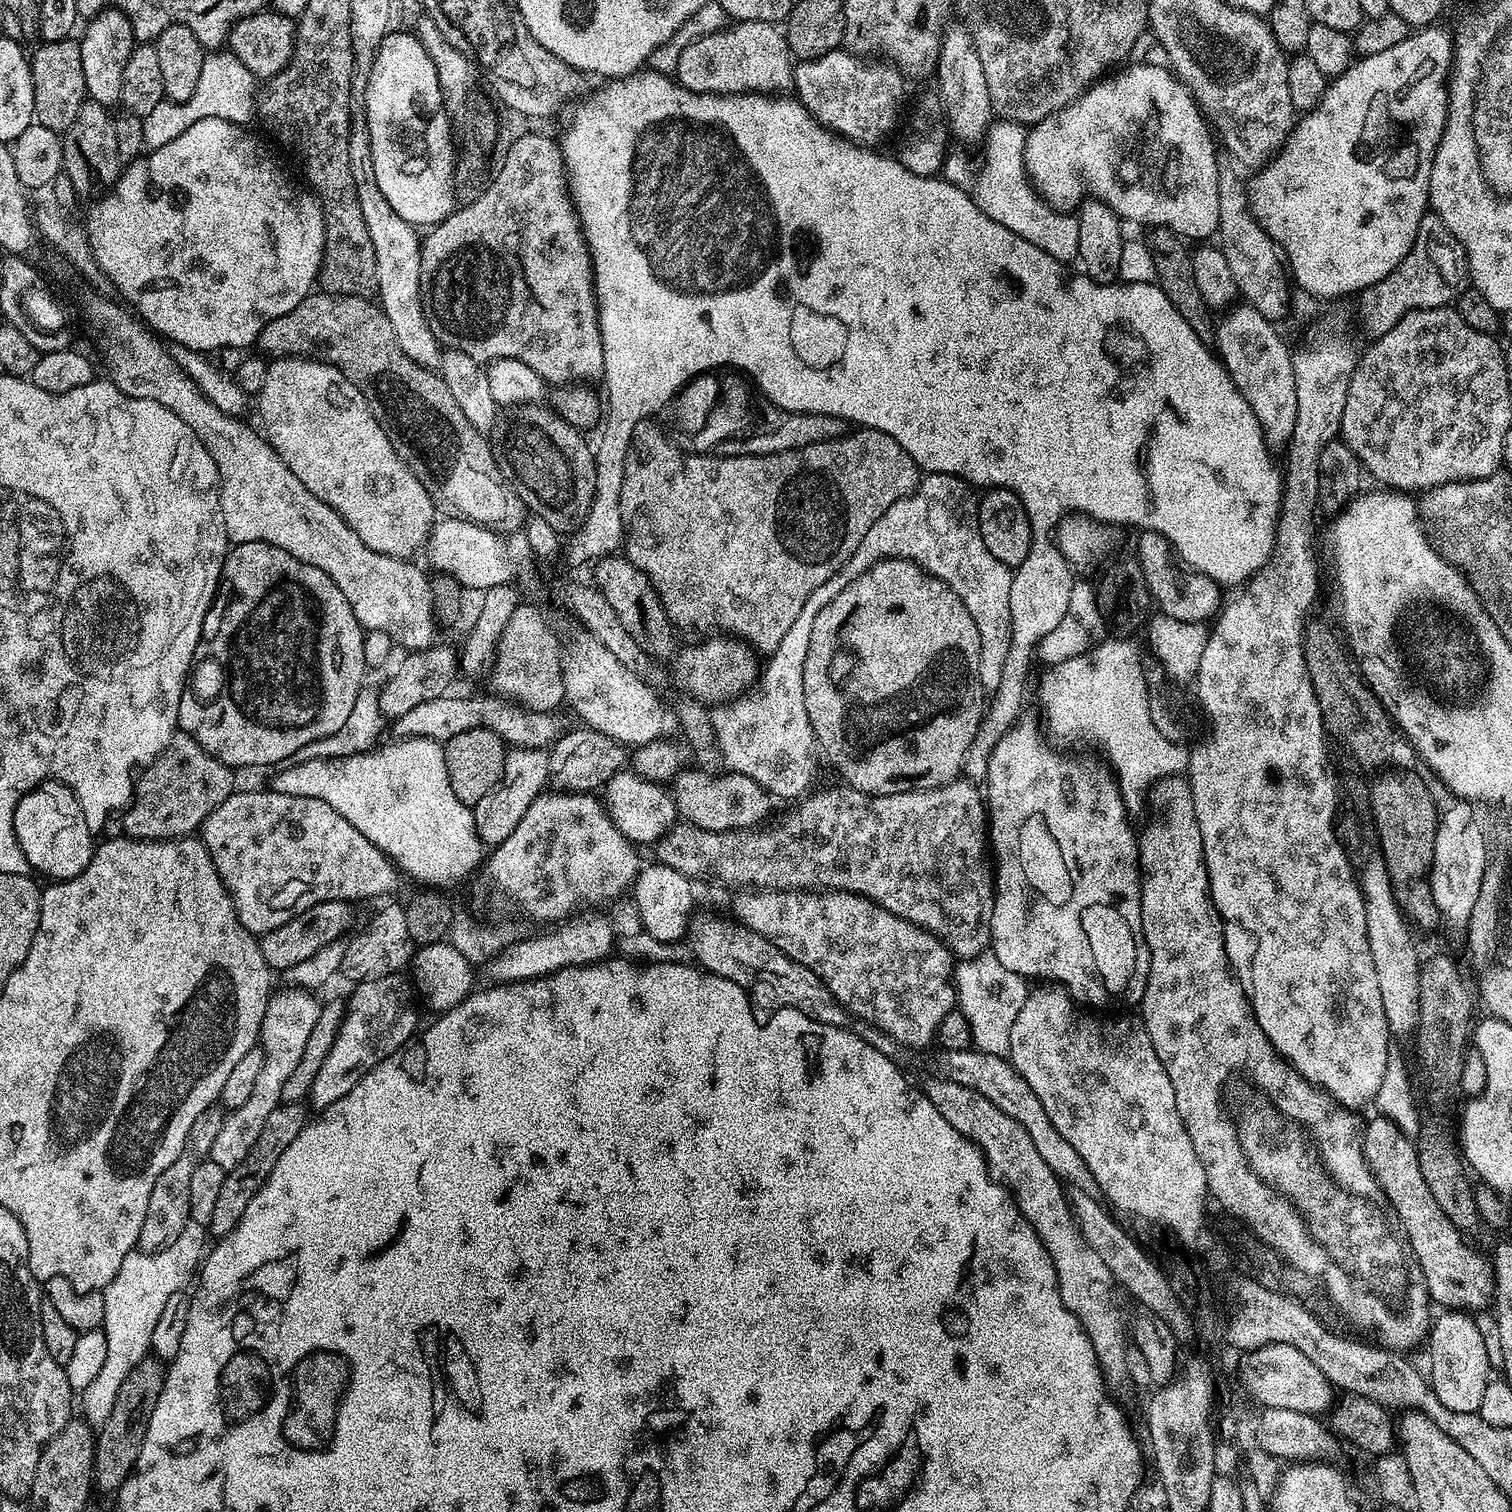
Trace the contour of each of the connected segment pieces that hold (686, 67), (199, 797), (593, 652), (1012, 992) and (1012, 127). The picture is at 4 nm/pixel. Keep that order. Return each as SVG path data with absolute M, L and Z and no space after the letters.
M742 20L685 44L676 60L674 76L692 92L712 92L716 96L784 94L793 87L794 57L788 49L788 37L770 22Z
M177 730L170 738L166 750L162 750L162 754L158 754L154 763L139 773L134 784L132 802L122 816L124 836L134 840L174 840L193 835L203 825L205 818L227 796L232 795L234 791L232 776L234 776L233 769L220 760L215 760L194 737Z
M581 633L572 644L572 659L563 666L564 698L585 727L606 734L630 748L644 746L663 737L666 714L656 698L653 685L638 678L603 646L602 642Z
M991 954L973 956L970 960L960 960L954 968L956 1002L959 1011L968 1020L972 1031L971 1043L976 1051L1007 1057L1010 1050L1010 1030L1018 1018L1018 1010L1026 1002L1030 984L1025 977L1006 970L1002 962Z
M995 121L986 132L982 146L982 162L974 169L973 162L962 152L954 149L944 159L942 176L951 184L958 185L987 217L1014 234L1044 249L1052 257L1064 263L1071 263L1078 257L1077 217L1061 212L1040 196L1028 178L1025 170L1025 129L1012 121Z

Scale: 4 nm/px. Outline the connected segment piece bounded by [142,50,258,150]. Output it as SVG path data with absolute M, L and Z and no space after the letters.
M216 50L211 54L205 55L202 62L202 75L198 78L198 86L194 86L194 94L190 94L190 98L186 98L186 102L178 102L177 104L165 98L161 104L154 106L154 110L150 110L150 114L142 117L144 125L142 126L142 138L144 139L145 149L161 148L166 146L166 142L174 142L174 138L178 138L178 134L186 134L186 130L190 130L190 126L194 126L194 122L202 122L202 118L222 118L229 120L231 124L247 125L248 119L253 119L254 113L258 108L258 79L238 60L236 56L228 50Z

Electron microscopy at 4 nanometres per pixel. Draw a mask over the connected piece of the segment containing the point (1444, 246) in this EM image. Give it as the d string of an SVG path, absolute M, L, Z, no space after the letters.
M1426 214L1410 246L1410 254L1406 254L1406 258L1402 258L1402 262L1398 262L1398 266L1382 278L1382 282L1365 289L1362 296L1364 303L1360 306L1360 324L1368 338L1381 336L1389 332L1407 312L1455 305L1469 284L1468 259L1458 238L1450 234L1440 216Z

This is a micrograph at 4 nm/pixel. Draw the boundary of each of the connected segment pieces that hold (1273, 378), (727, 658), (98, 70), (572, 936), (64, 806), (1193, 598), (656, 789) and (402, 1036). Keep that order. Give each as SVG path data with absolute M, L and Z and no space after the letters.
M1247 302L1229 307L1219 317L1215 349L1234 386L1250 402L1269 445L1287 445L1292 439L1298 418L1298 390L1294 390L1292 352L1273 321L1266 319Z
M731 634L716 635L720 636L712 636L709 640L704 640L701 644L686 649L677 658L676 669L672 672L677 686L682 691L688 692L684 694L701 702L718 699L720 692L743 693L749 686L755 685L758 680L758 666L756 670L758 656L752 646Z
M106 8L91 17L87 24L88 29L85 30L84 37L79 37L78 40L87 99L96 100L105 106L119 105L122 94L122 74L126 71L126 62L130 62L132 49L138 43L132 23L126 18L126 14L122 14L117 8Z
M576 916L565 921L556 930L557 934L542 934L505 945L499 953L500 968L532 968L533 976L538 978L574 965L596 964L607 959L613 953L611 950L614 946L611 924L606 920L586 920L582 917Z
M59 780L45 781L42 796L35 803L27 799L20 800L14 810L12 829L16 842L22 854L26 854L26 862L33 873L41 872L52 882L69 880L82 870L92 860L94 851L94 834L90 826L86 826L86 814L82 814L82 806L71 788L67 788Z
M1144 530L1137 536L1140 537L1136 540L1134 556L1139 561L1142 574L1145 575L1146 586L1149 588L1155 607L1163 615L1182 622L1198 624L1211 621L1222 608L1221 585L1214 583L1204 573L1185 567L1173 552L1172 543L1162 538L1162 534Z
M633 770L616 772L614 778L608 780L602 789L602 803L608 809L608 817L614 826L618 826L624 837L637 846L655 845L678 820L671 791L663 783L647 780Z
M393 974L362 980L353 988L356 989L353 990L352 997L347 997L344 1020L337 1037L308 1090L307 1103L313 1109L316 1107L316 1110L329 1108L334 1102L338 1102L338 1098L350 1094L350 1090L354 1090L354 1086L358 1086L361 1078L370 1074L370 1070L374 1070L378 1062L397 1052L418 1032L417 997L407 975Z

